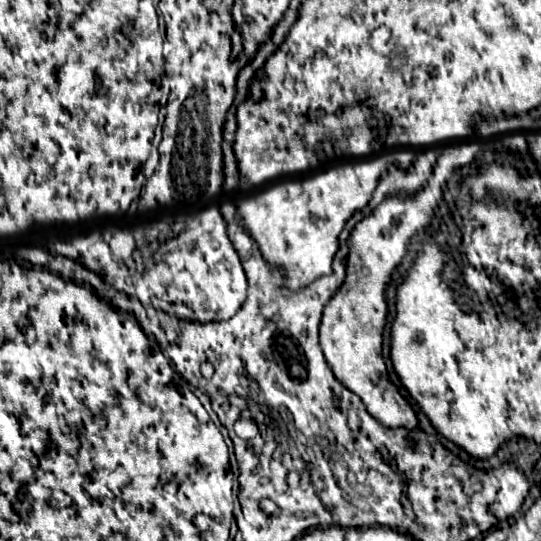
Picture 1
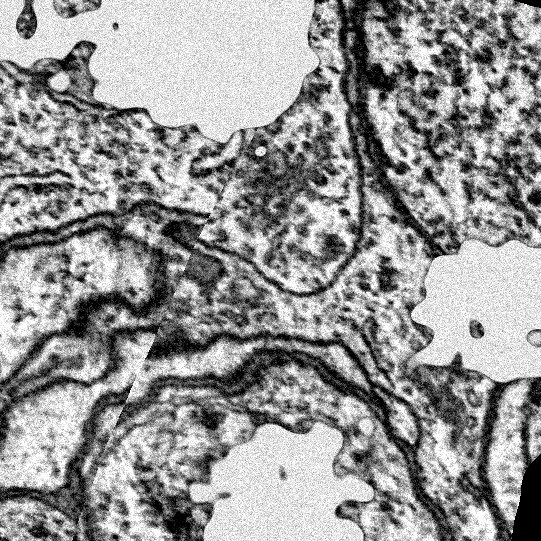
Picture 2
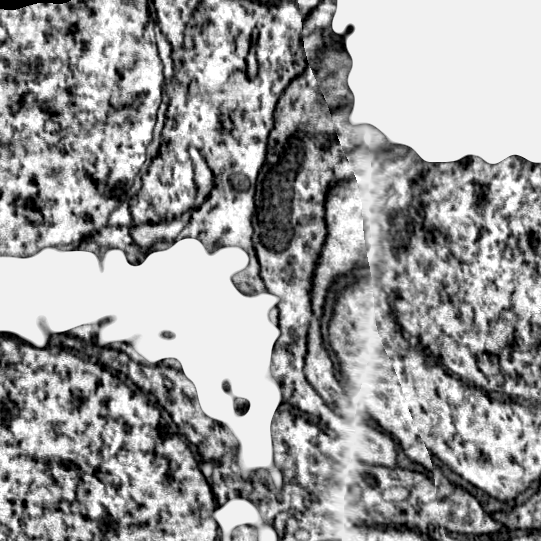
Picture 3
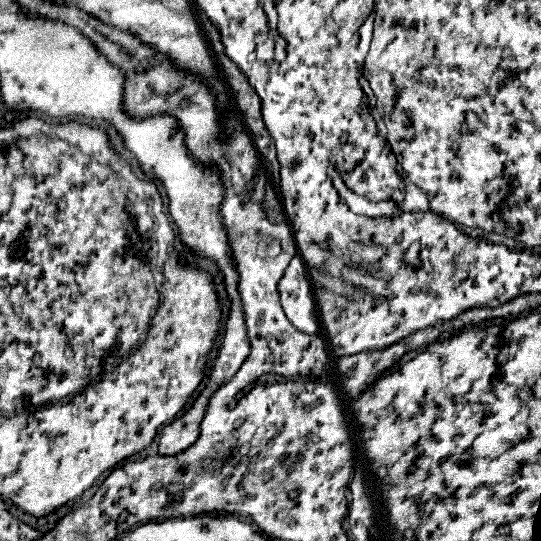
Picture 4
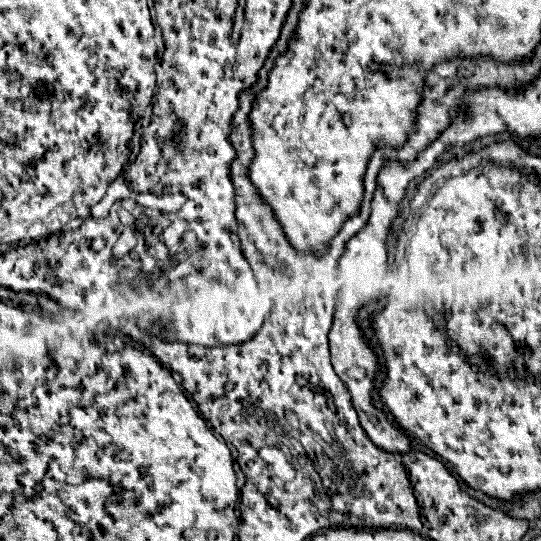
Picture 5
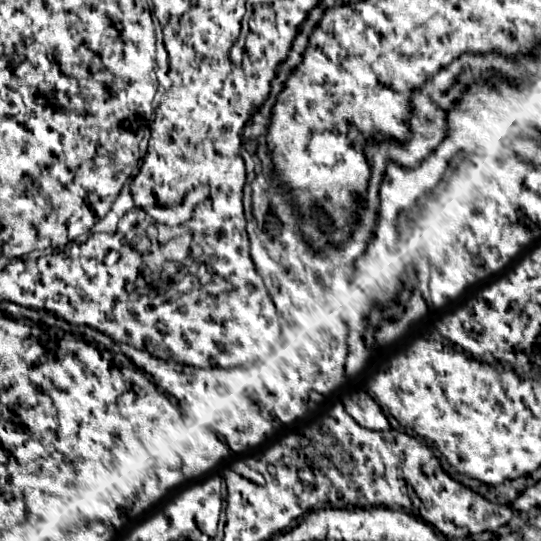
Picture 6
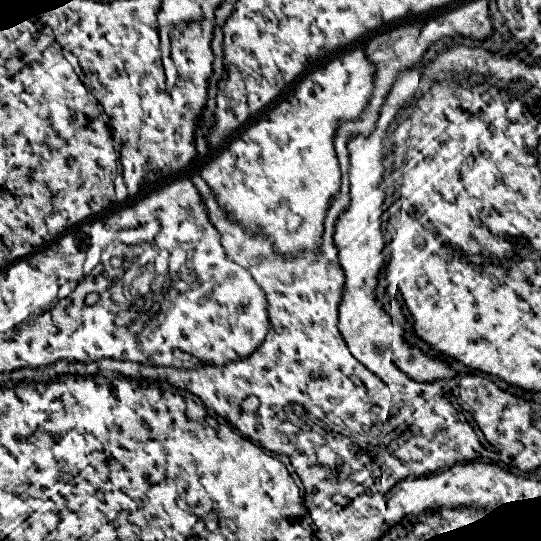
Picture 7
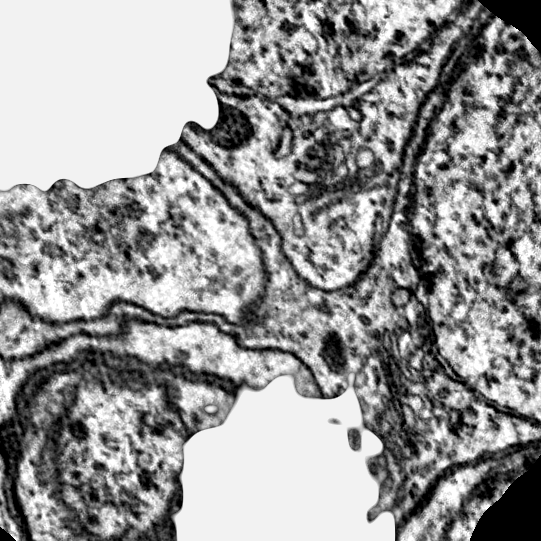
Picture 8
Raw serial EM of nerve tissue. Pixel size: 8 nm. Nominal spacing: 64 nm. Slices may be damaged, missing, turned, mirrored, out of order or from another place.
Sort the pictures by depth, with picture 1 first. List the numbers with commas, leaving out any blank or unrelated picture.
1, 8, 7, 5, 6, 2, 4, 3

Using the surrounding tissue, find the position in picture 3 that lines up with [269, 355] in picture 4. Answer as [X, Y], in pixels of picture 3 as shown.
[291, 382]

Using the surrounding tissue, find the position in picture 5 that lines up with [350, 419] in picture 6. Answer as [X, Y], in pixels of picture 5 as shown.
[367, 444]

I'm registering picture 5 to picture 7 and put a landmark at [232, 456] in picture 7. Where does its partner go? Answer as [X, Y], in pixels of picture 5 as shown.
[187, 430]

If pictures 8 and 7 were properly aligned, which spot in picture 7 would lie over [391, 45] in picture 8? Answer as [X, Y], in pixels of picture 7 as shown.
[11, 308]

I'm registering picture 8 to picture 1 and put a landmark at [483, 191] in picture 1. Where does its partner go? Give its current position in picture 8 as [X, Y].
[85, 399]

